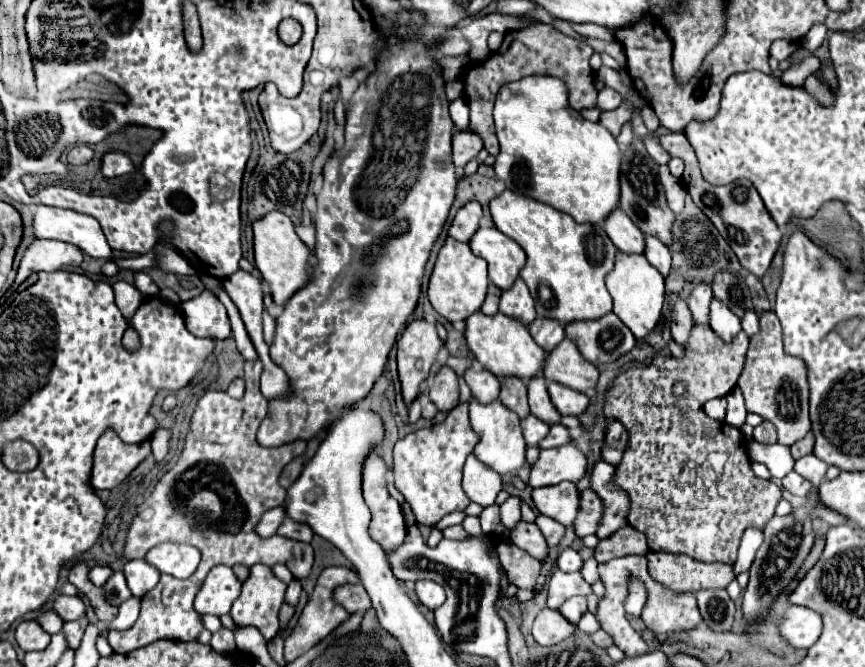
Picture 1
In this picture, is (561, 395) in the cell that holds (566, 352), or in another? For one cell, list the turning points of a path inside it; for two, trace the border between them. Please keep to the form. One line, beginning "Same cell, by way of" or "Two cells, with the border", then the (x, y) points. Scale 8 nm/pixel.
Two cells, with the border (547, 381), (554, 381), (563, 384), (564, 386), (568, 386), (568, 388), (572, 388), (572, 390), (577, 390), (578, 392), (590, 396)

